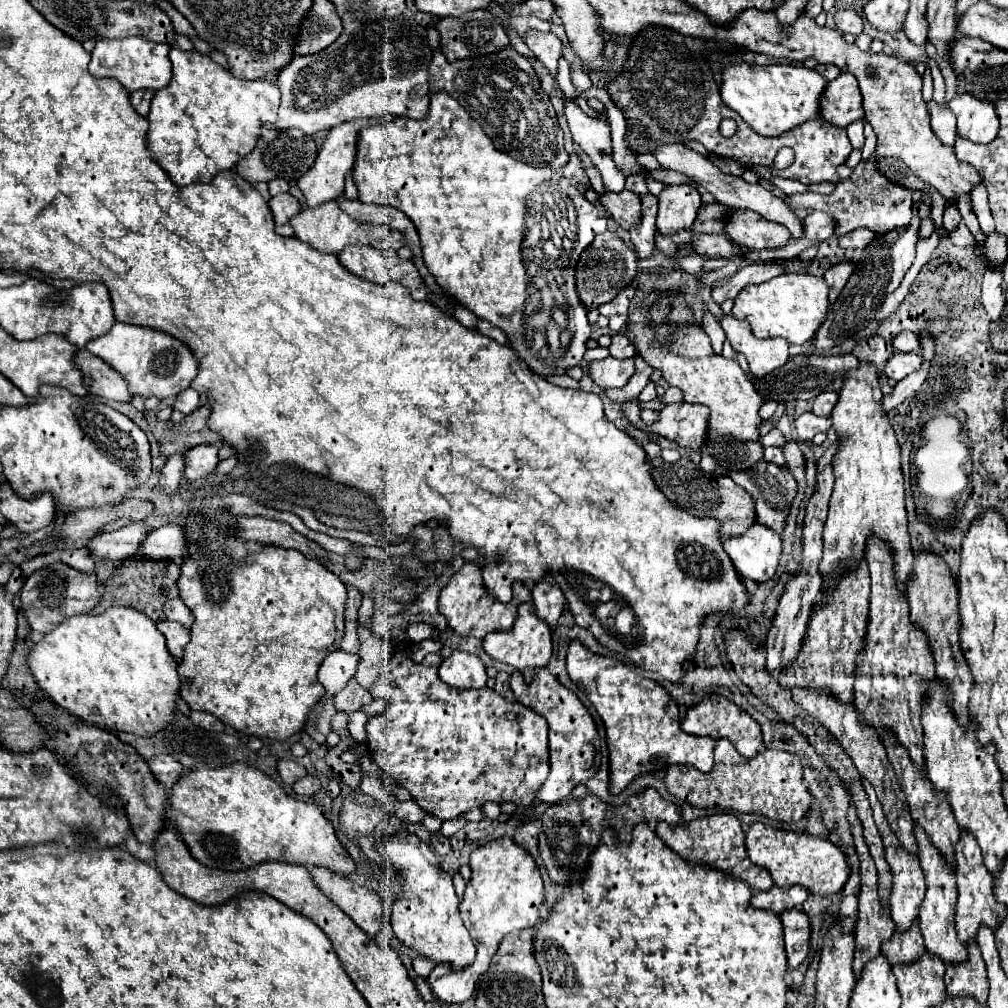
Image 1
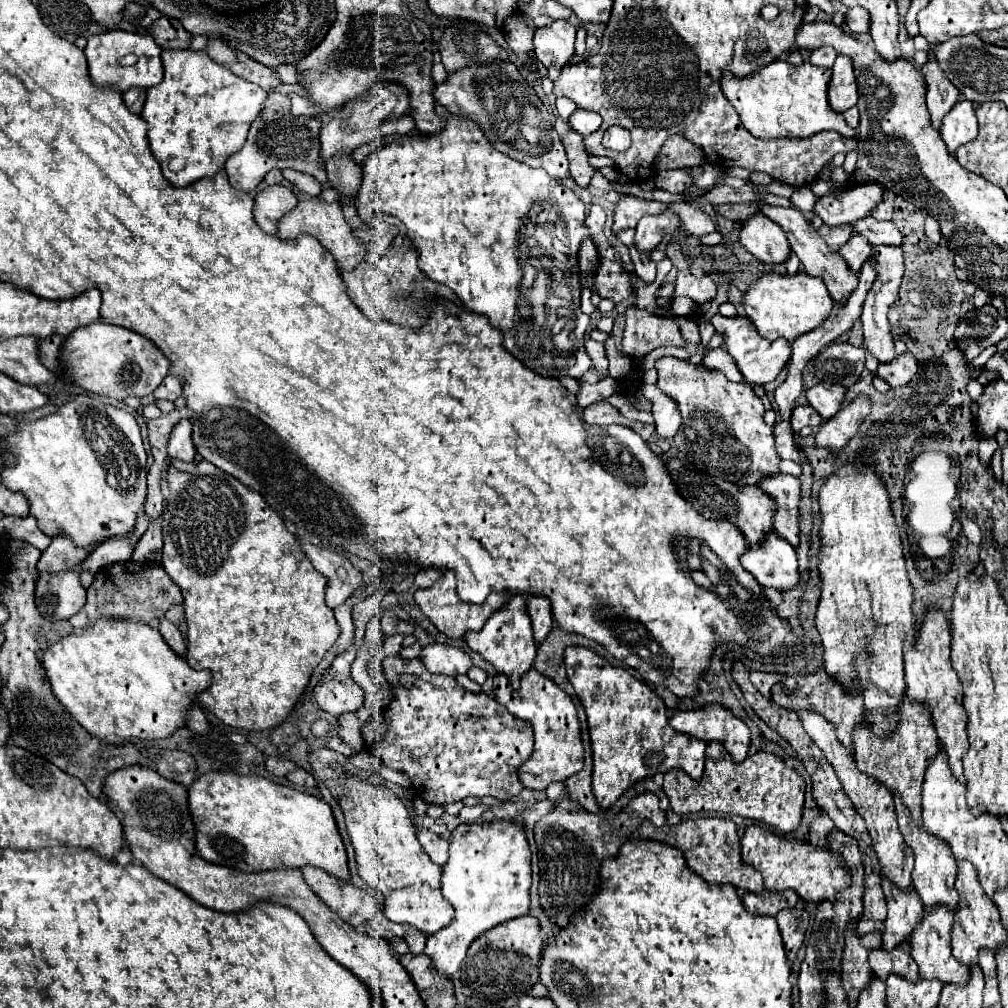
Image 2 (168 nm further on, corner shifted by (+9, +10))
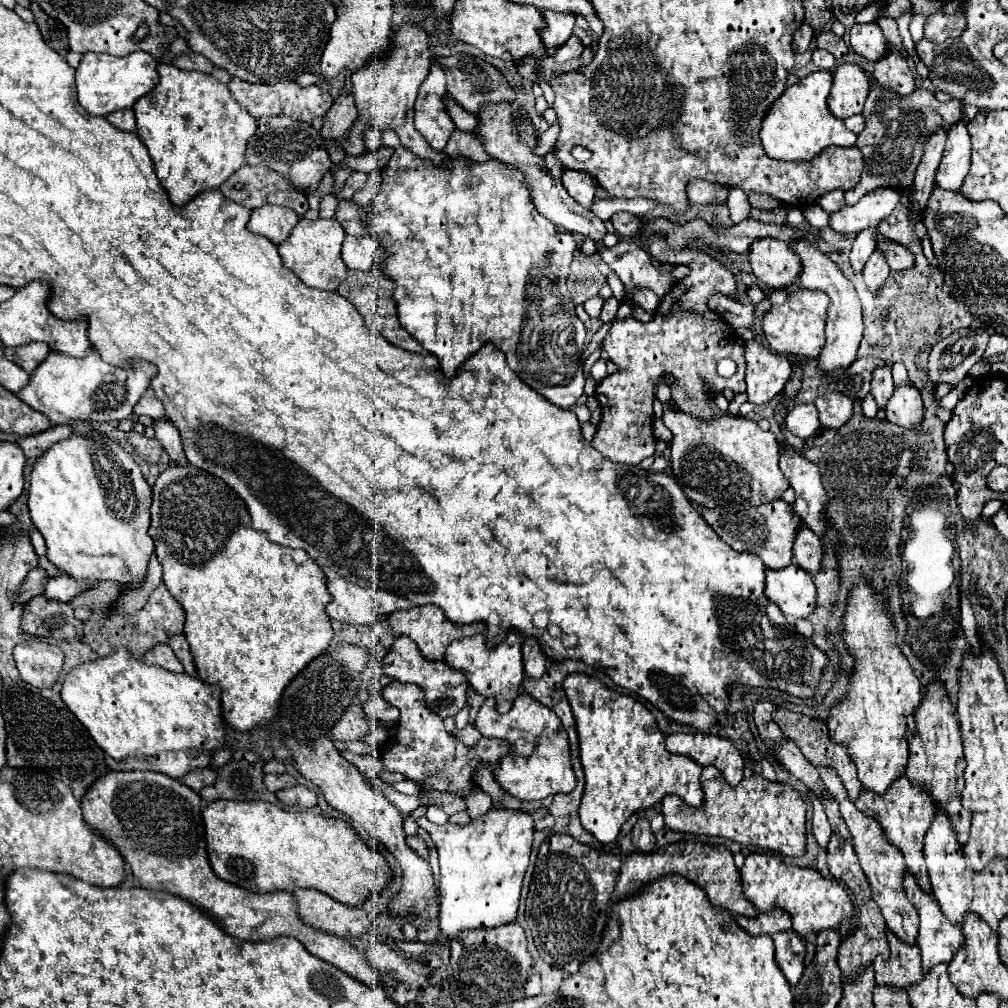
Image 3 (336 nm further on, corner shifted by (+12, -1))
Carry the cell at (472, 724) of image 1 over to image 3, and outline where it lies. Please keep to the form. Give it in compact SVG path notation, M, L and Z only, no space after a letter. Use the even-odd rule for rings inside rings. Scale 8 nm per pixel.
M392 682L384 688L382 698L400 710L400 720L396 728L388 732L386 744L380 746L384 768L404 774L404 778L418 784L422 792L438 790L466 798L468 794L476 792L474 776L478 766L484 764L490 772L494 772L496 762L500 762L500 758L504 758L504 754L512 750L508 742L484 736L474 746L462 744L454 734L446 732L444 720L436 718L436 714L428 710L428 704L424 702L424 690L420 690L420 686Z

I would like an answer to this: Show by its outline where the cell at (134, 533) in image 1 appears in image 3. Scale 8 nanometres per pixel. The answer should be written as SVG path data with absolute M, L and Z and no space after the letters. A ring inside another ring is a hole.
M38 566L36 570L30 570L28 578L24 580L24 584L22 584L20 592L14 596L14 600L16 600L16 602L28 602L28 600L32 600L34 596L42 594L46 580L48 580L48 572L46 572L44 568Z

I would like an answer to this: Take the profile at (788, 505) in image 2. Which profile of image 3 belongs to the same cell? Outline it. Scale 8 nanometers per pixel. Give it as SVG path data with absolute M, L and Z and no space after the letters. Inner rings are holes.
M800 522L798 530L796 530L796 542L792 546L794 552L794 560L800 568L804 568L806 572L814 574L816 570L820 570L820 562L822 562L822 544L820 538L816 534L812 534L812 530Z

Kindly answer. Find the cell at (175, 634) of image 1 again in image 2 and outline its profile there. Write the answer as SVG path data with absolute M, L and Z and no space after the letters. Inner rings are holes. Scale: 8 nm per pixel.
M163 617L163 619L157 619L157 621L151 621L149 625L151 625L153 629L157 629L157 631L163 635L165 643L167 643L177 655L185 657L185 653L187 653L187 645L185 645L185 639L183 639L183 635L179 633L179 629L177 629L175 625L171 625L165 617Z

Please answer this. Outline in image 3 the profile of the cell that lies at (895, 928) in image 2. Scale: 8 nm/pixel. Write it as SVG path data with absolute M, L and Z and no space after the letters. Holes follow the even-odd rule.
M886 930L888 944L890 944L890 958L876 958L874 972L878 984L888 986L902 986L908 988L914 982L920 982L922 974L922 960L920 960L920 946L908 944L896 938L890 930Z

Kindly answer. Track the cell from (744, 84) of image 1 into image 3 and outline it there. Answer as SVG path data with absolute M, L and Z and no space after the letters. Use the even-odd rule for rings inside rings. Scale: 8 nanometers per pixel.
M818 70L802 78L798 84L784 90L784 94L772 102L768 114L762 118L760 142L764 152L776 160L810 160L820 154L826 146L854 146L856 134L850 132L842 120L832 116L826 106L830 94L832 74Z

